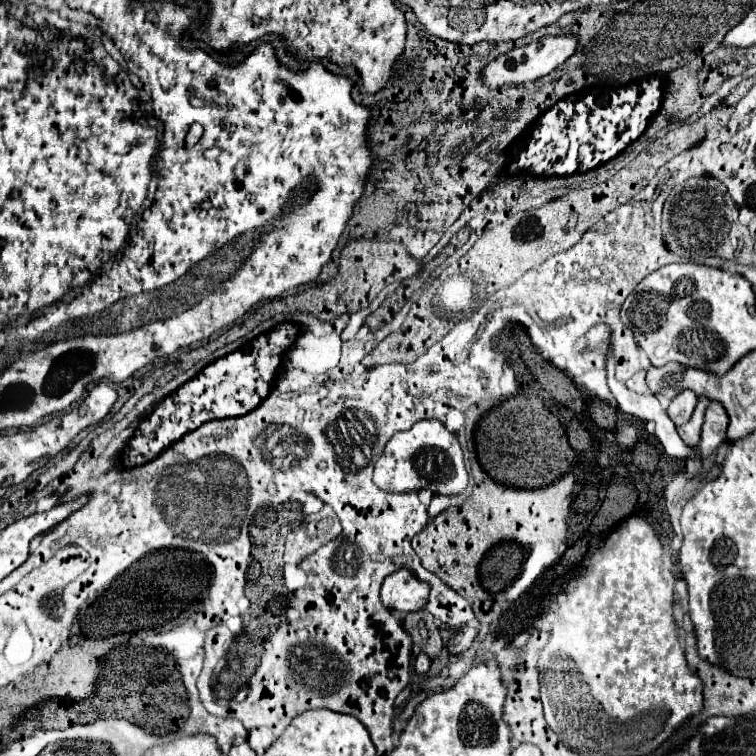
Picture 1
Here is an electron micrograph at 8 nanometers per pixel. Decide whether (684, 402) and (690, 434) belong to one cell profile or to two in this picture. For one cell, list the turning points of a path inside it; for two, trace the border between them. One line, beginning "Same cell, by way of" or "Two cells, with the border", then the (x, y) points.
Two cells, with the border (676, 427), (680, 427), (691, 420), (693, 411), (698, 403), (698, 396)

